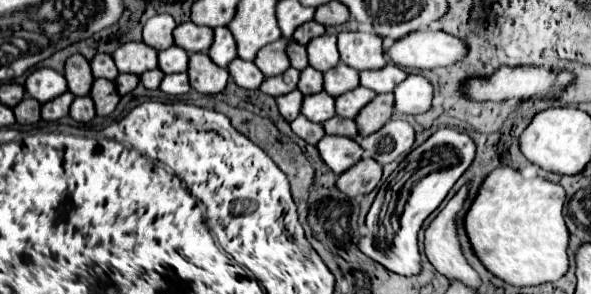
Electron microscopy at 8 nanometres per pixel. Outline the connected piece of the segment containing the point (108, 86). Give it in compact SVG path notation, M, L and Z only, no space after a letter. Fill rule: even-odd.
M103 78L93 82L89 94L95 102L95 114L97 116L109 116L119 102L119 94L115 90L115 84L109 80L103 80Z

